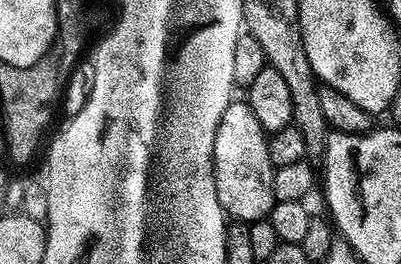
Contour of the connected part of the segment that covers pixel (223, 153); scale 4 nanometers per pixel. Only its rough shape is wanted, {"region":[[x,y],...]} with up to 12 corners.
{"region":[[247,101],[222,114],[218,200],[240,224],[276,207],[269,135]]}

